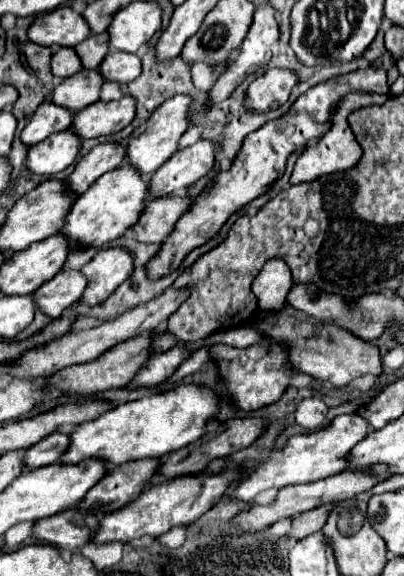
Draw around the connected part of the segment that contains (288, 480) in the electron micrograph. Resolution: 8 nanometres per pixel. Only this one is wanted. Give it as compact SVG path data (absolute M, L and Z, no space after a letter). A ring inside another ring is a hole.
M344 414L344 416L336 416L328 428L322 428L318 432L312 434L302 434L302 436L292 436L288 440L288 444L284 446L284 456L282 460L264 460L258 464L258 468L254 468L254 472L250 472L240 486L232 492L234 498L238 500L254 500L256 494L260 494L262 490L270 490L270 488L284 488L290 484L308 484L308 482L316 482L322 478L328 478L332 474L338 474L342 470L348 468L348 452L364 438L368 436L370 428L368 428L368 420L358 416L358 414Z

